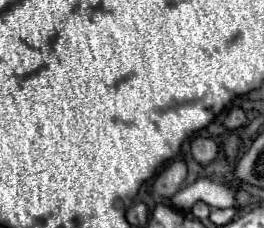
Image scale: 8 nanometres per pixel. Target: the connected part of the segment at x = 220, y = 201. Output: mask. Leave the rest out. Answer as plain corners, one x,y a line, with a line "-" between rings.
200,178
194,184
182,188
178,194
172,196
172,206
180,210
190,210
194,202
206,202
212,208
228,208
236,204
234,190
230,190
226,184
212,182
210,178

